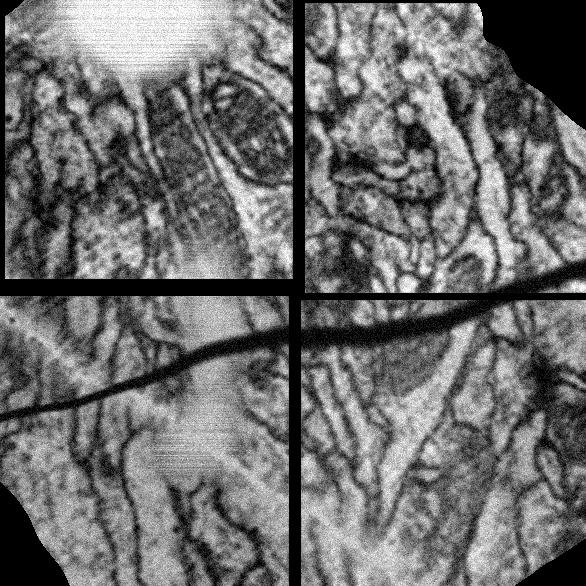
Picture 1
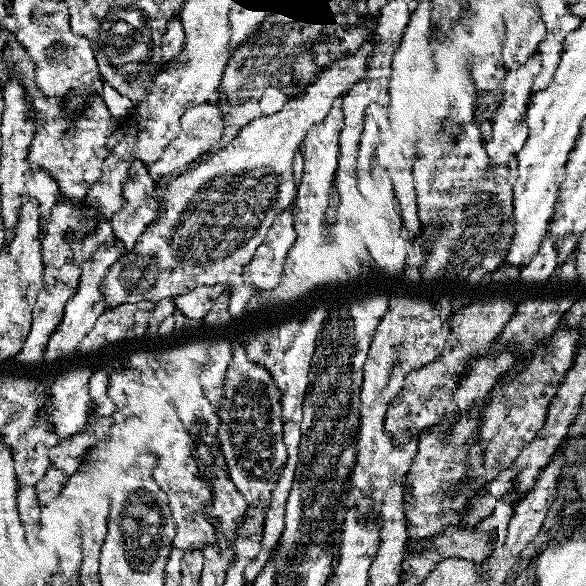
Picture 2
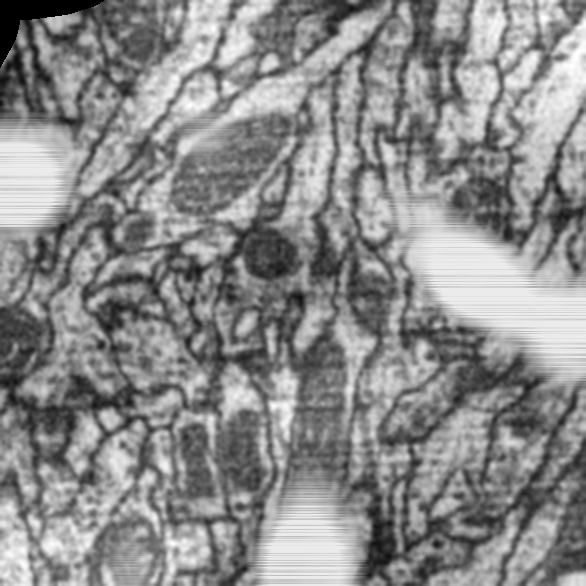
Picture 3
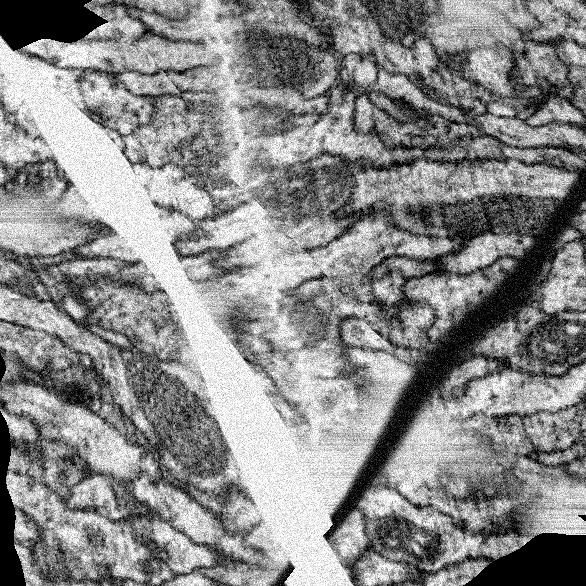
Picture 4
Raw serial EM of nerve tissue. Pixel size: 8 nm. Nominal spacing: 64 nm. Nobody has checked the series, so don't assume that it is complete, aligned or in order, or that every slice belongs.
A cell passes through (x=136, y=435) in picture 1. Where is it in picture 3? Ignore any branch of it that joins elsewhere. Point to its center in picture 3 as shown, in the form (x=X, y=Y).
(x=546, y=114)

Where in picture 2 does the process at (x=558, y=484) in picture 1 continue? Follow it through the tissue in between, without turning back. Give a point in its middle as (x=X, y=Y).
(x=173, y=41)

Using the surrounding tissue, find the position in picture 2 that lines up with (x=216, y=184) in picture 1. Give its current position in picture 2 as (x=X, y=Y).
(x=312, y=400)

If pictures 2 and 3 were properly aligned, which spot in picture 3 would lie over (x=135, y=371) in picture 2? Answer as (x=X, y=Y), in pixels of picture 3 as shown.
(x=141, y=380)

